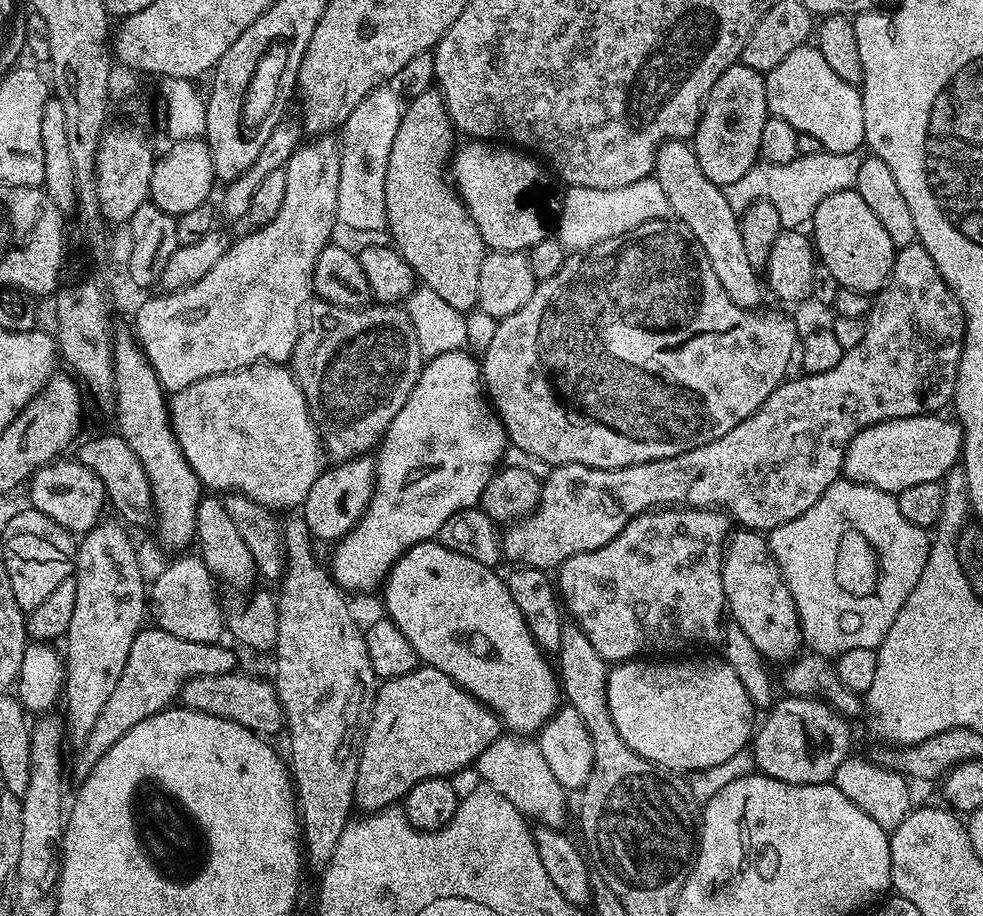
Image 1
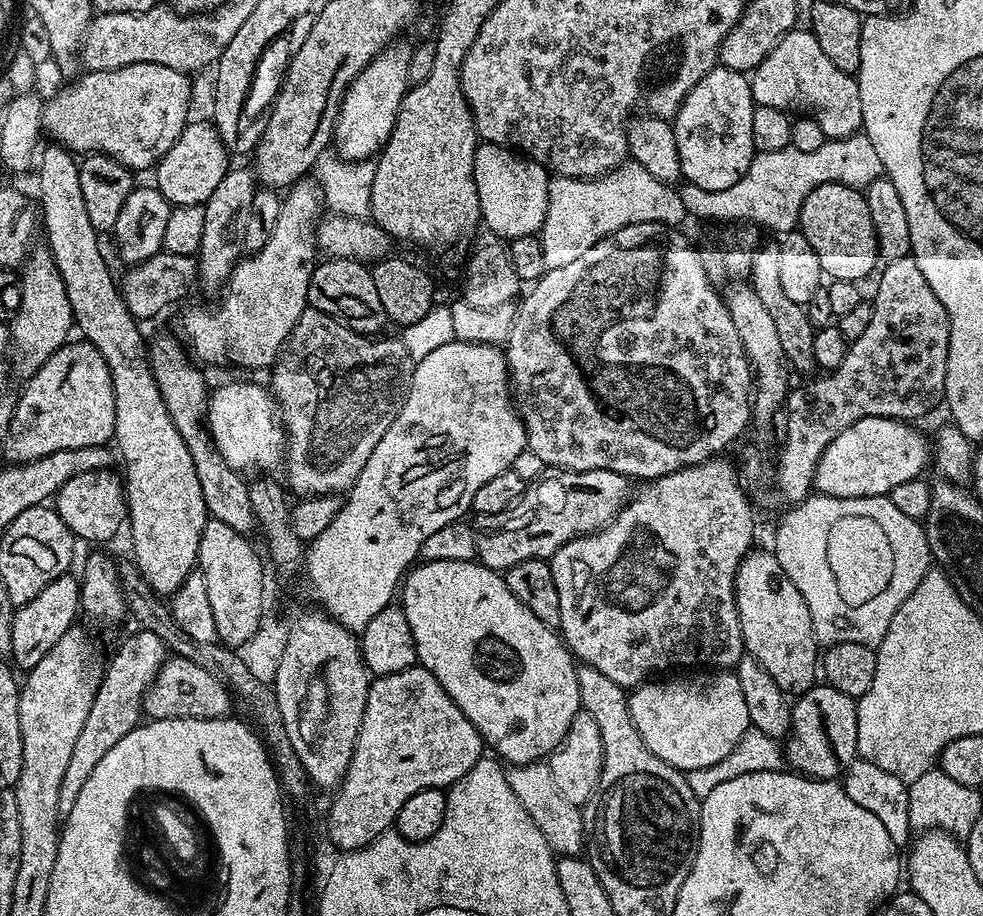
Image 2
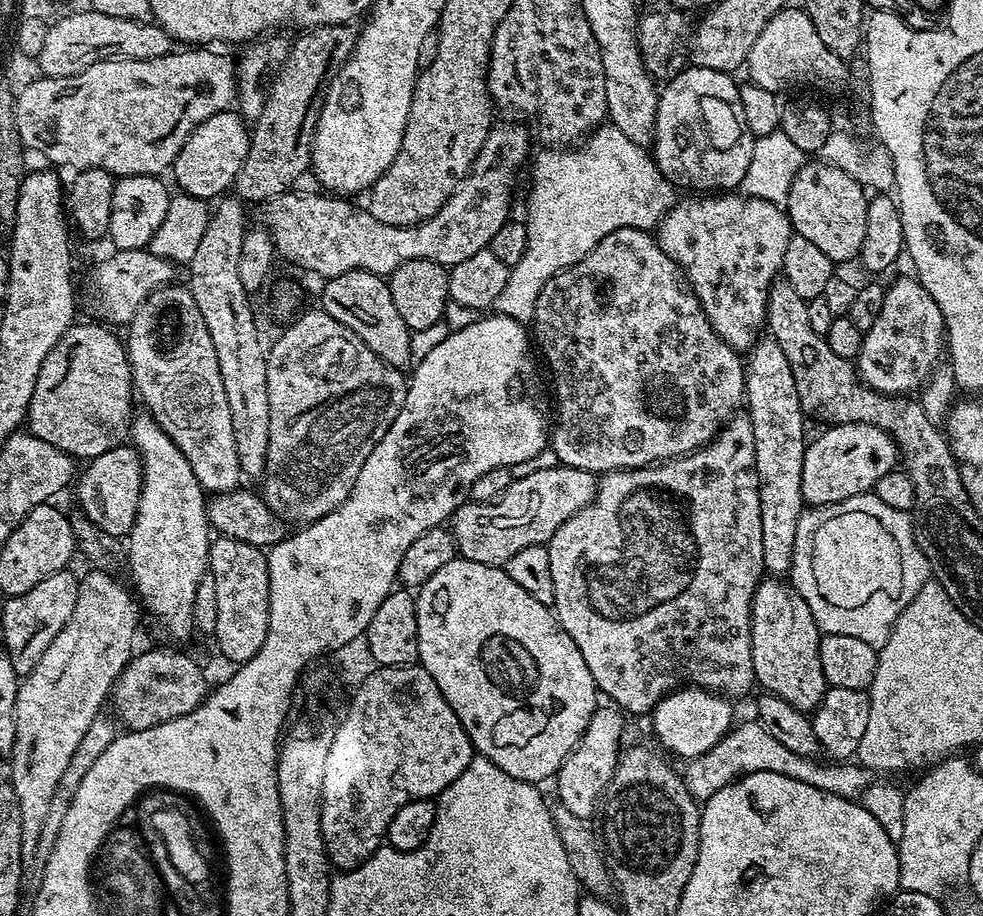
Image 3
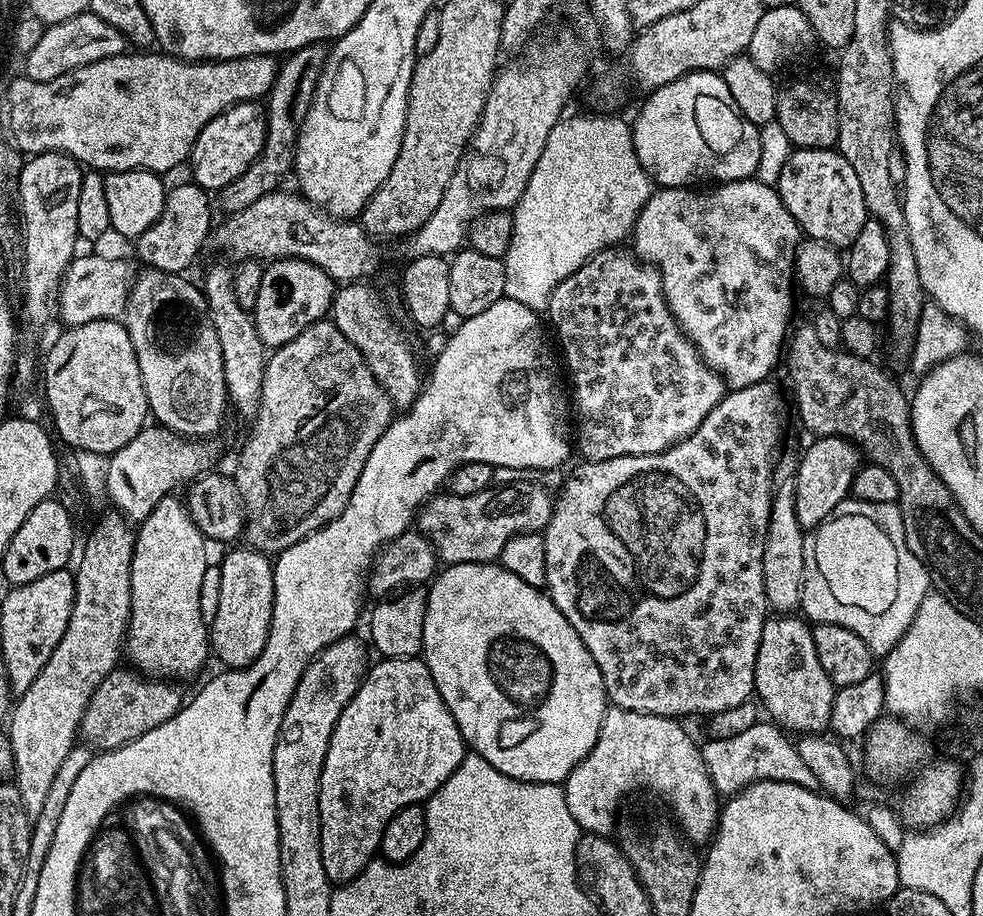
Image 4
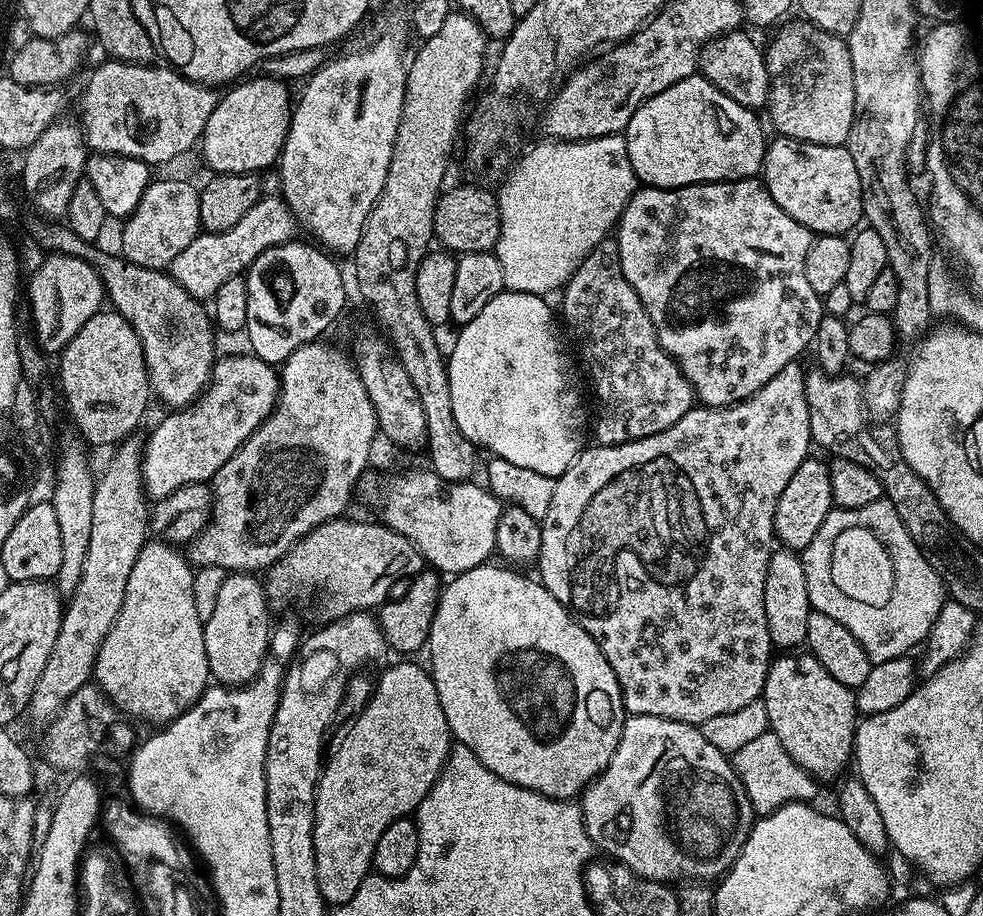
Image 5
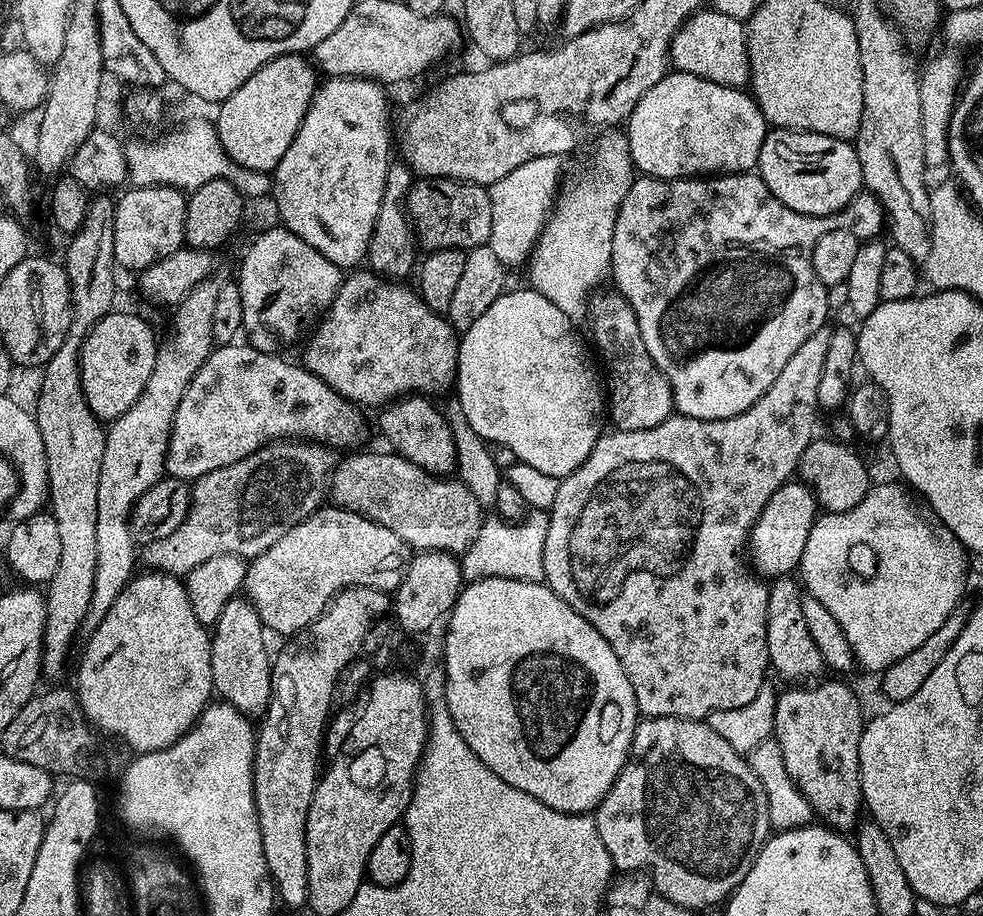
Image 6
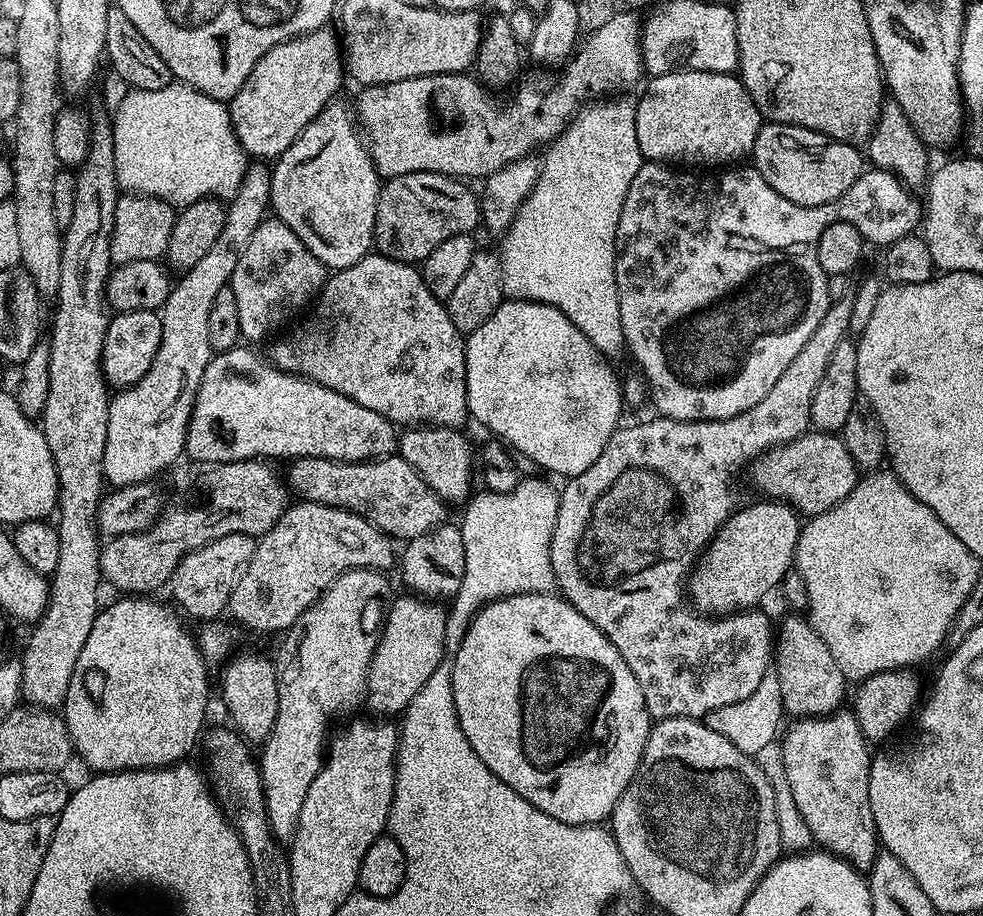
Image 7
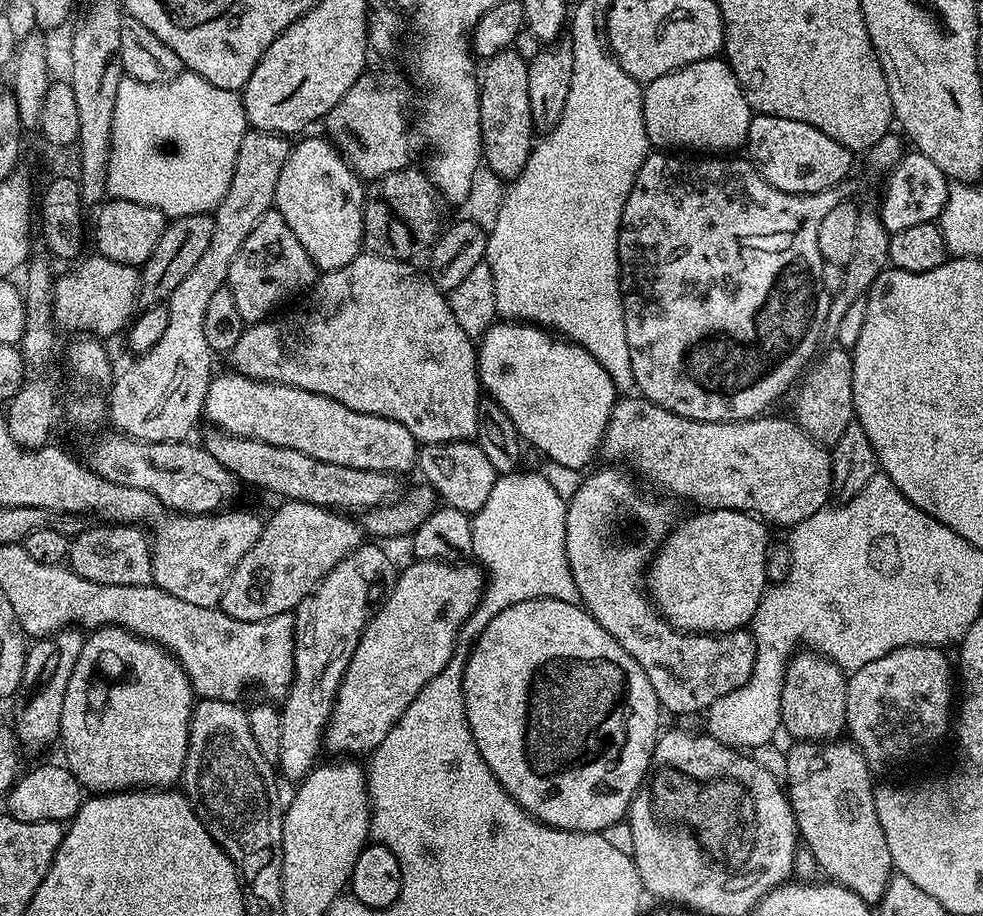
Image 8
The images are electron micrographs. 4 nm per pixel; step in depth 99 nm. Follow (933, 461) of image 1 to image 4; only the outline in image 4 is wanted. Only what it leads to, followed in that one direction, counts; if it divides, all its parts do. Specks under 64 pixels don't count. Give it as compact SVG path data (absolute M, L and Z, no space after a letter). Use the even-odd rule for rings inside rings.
M822 436L811 442L813 444L798 456L794 490L794 514L798 514L798 522L805 530L816 528L831 514L834 506L849 499L856 472L862 466L862 453L851 440Z

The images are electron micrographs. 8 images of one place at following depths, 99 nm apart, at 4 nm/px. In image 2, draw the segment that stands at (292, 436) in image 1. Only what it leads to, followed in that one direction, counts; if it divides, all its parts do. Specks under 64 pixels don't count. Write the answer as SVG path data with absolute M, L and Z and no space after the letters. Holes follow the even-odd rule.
M240 380L237 384L224 384L220 389L213 391L208 397L208 411L206 413L206 427L209 436L222 454L222 458L237 472L247 473L247 468L253 468L256 474L272 474L284 463L286 451L286 433L280 419L280 409L276 397L267 387L260 384L247 384Z

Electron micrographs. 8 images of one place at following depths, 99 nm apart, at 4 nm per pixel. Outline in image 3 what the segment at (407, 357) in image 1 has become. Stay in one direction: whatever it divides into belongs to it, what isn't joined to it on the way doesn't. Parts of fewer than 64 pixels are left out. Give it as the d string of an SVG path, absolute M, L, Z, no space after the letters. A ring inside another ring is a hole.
M313 308L313 312L301 311L266 352L270 446L262 495L272 513L289 525L296 524L292 526L312 524L346 502L350 490L354 490L354 482L358 482L358 474L362 474L366 458L370 458L370 450L374 450L374 446L382 442L386 430L390 430L408 393L408 380L401 369L378 358L354 330L342 326L342 322L334 322L323 308Z

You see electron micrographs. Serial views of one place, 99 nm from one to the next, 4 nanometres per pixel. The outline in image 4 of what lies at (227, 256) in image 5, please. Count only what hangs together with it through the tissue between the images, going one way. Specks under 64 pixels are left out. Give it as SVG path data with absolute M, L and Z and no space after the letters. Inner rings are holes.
M277 190L258 198L246 210L238 210L223 217L224 221L215 225L210 240L217 244L228 256L233 256L233 261L239 262L254 259L261 262L273 260L309 260L318 266L336 282L360 282L380 264L380 256L376 253L377 241L369 236L363 223L352 218L337 218L330 216L305 200L303 196L287 190Z

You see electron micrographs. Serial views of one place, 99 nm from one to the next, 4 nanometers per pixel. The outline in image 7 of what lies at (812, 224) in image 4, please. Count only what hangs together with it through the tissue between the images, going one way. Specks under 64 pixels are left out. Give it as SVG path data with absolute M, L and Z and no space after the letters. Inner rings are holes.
M771 122L761 123L750 160L782 198L798 202L798 206L822 206L842 198L866 168L865 157L857 145L843 144L802 126Z

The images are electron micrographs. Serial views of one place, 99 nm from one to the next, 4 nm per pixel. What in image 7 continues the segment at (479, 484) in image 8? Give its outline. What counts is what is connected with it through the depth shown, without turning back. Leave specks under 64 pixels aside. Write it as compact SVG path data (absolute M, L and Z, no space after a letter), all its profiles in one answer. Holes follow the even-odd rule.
M408 426L399 433L398 455L449 505L463 505L473 495L472 444L459 428L439 426Z

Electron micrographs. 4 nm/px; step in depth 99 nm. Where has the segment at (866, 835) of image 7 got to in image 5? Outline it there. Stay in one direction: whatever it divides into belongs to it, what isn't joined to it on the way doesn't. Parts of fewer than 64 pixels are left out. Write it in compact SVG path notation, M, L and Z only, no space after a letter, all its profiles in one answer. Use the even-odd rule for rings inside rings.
M788 650L769 663L762 699L769 729L778 734L778 742L782 742L786 754L790 754L802 770L812 773L817 782L839 781L845 775L844 767L847 764L849 767L854 756L858 723L853 689L830 678L826 666L822 666L811 652Z

